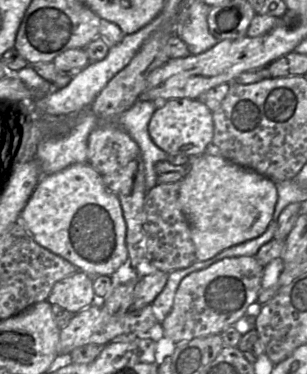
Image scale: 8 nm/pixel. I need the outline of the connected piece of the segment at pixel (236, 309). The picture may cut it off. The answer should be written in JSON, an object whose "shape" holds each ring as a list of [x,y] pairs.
{"shape":[[[254,256],[227,257],[190,273],[182,279],[175,293],[171,311],[164,318],[164,335],[178,343],[220,334],[236,324],[250,305],[257,305],[264,266]]]}

